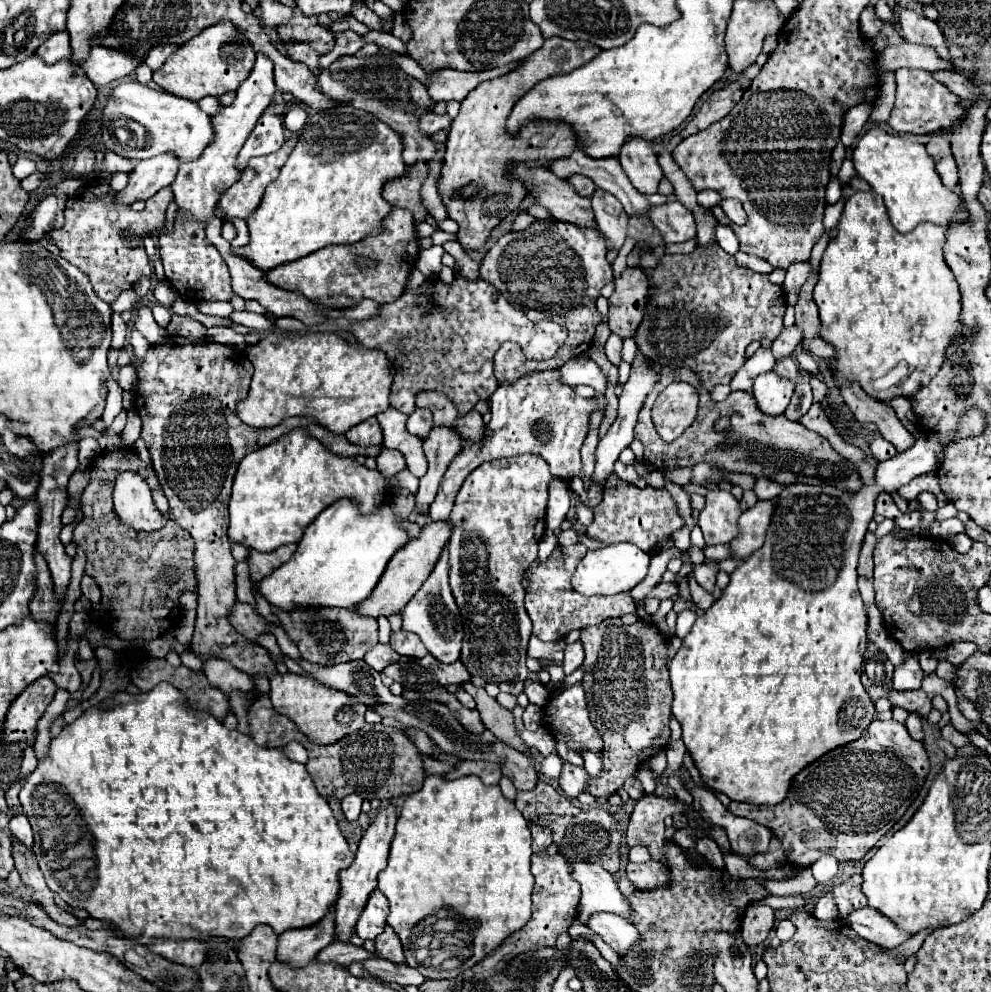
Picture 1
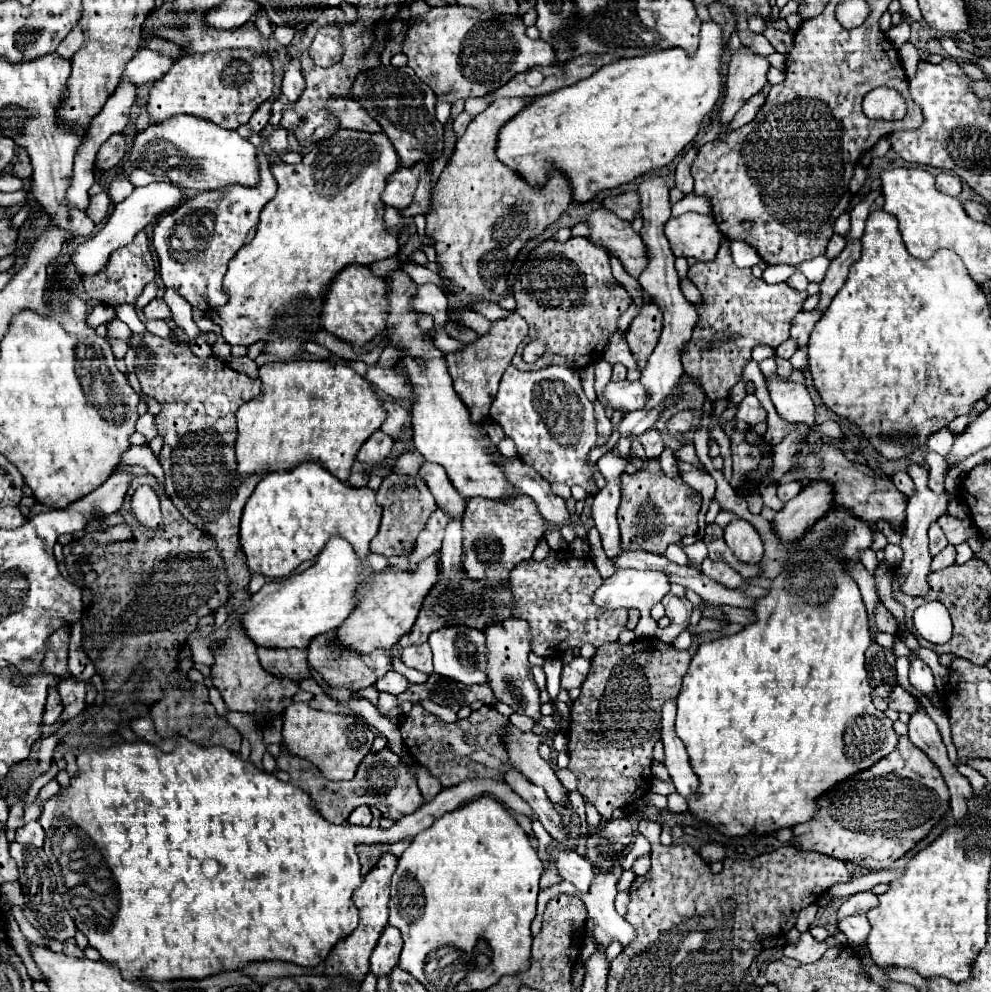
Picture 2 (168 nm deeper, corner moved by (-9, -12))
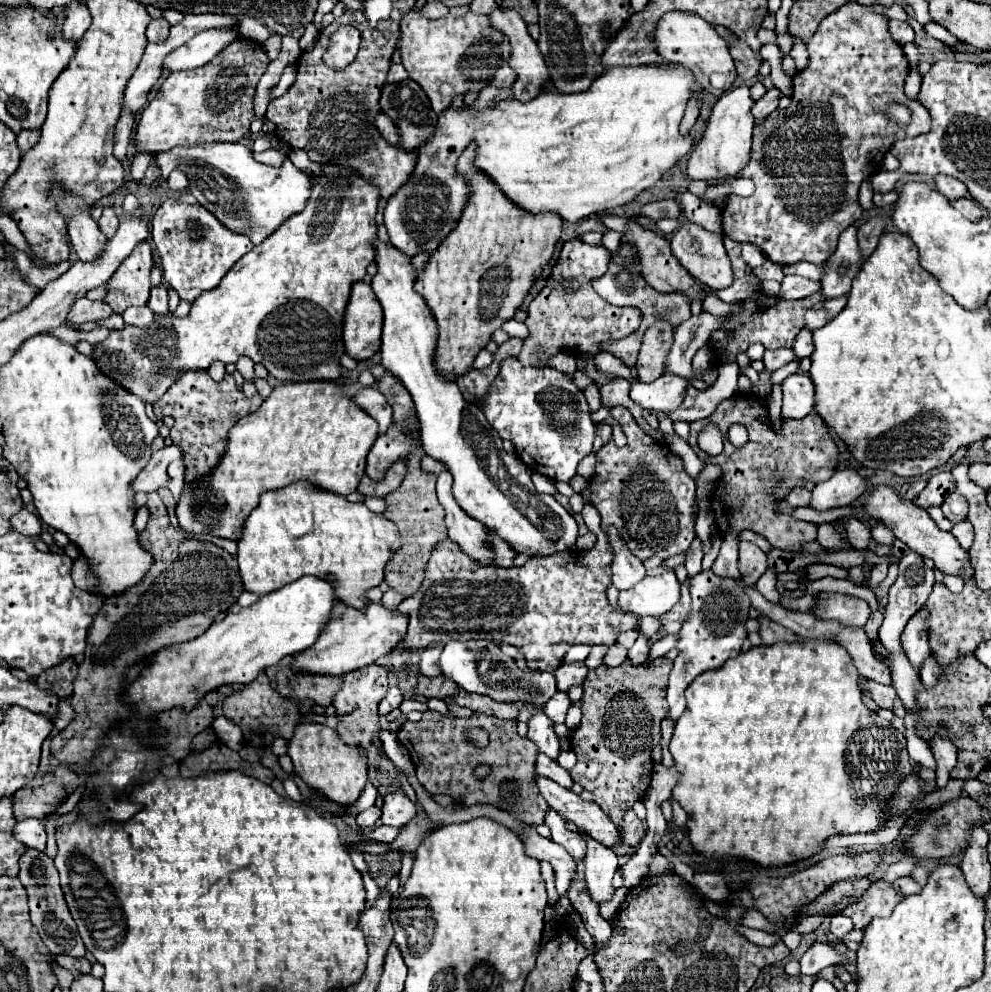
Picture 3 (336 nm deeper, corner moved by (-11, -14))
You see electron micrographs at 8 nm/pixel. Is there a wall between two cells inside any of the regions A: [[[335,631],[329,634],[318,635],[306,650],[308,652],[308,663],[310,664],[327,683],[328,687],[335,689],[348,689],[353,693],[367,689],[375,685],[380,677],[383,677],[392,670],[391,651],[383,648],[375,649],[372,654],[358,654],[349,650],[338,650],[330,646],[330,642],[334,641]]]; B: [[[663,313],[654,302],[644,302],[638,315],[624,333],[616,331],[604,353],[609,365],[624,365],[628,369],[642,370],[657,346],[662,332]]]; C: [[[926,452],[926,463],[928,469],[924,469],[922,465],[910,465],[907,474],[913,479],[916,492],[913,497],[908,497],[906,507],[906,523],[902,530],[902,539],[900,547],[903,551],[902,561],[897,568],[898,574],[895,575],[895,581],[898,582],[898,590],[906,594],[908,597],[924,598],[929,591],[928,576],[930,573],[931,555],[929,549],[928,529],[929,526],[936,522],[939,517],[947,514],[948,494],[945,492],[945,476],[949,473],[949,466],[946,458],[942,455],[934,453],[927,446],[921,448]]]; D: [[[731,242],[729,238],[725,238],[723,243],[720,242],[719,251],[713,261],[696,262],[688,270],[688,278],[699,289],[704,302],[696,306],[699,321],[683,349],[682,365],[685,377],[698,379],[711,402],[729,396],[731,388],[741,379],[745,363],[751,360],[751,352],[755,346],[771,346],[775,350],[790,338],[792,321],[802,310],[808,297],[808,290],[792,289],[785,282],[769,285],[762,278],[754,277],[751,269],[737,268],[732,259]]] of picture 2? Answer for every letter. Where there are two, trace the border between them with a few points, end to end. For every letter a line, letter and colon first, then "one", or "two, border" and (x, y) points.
A: one
B: two, border (626, 332), (626, 343), (638, 368)
C: two, border (928, 469), (927, 486), (934, 492), (944, 492)
D: one

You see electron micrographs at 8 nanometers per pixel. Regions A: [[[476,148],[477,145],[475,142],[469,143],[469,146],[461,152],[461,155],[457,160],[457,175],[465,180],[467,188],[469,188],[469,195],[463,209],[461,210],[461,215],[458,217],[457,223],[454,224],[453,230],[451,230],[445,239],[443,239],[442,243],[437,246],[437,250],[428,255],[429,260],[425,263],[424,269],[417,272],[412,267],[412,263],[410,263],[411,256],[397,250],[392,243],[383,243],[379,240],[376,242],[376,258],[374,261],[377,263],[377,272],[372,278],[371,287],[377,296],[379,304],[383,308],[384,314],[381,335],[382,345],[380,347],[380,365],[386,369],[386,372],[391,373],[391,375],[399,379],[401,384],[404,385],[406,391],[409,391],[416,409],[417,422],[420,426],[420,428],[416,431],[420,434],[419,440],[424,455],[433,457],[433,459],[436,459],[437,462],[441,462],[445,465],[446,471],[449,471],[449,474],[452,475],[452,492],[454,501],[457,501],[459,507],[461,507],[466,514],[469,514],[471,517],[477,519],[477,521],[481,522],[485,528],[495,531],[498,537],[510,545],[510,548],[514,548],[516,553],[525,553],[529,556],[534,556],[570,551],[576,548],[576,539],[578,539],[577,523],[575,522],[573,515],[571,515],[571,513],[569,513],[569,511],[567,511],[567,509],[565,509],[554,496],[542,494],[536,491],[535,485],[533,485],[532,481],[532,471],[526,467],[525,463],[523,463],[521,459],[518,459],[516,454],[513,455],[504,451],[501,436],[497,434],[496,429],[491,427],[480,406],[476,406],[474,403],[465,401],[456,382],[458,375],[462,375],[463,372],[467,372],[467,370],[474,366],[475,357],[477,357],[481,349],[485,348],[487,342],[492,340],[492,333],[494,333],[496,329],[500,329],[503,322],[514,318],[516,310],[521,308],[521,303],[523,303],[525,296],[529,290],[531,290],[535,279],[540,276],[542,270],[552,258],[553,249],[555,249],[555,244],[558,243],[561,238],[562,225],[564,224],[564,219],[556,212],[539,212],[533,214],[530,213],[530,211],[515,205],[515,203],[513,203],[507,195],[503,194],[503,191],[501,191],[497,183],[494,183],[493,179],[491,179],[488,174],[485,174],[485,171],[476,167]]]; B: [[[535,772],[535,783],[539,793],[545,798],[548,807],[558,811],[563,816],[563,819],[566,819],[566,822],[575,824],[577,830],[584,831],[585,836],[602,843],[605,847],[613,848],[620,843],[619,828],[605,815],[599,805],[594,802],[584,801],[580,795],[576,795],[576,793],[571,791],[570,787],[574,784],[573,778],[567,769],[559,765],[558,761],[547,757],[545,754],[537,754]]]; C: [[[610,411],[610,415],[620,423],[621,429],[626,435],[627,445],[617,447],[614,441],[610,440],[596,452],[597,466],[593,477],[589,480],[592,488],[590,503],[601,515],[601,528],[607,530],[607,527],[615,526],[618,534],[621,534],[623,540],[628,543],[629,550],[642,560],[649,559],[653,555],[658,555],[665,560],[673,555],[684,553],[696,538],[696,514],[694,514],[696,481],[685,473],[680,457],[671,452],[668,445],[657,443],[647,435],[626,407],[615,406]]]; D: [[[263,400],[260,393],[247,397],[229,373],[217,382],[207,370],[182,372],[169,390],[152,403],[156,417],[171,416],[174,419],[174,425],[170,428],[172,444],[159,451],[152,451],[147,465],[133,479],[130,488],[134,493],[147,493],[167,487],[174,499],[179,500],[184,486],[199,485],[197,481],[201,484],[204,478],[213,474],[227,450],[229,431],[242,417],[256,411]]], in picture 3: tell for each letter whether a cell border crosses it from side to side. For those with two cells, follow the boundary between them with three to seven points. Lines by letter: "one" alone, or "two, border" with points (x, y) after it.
A: two, border (418, 272), (413, 287), (426, 303), (438, 331), (434, 354), (436, 368), (455, 380)
B: two, border (536, 774), (540, 773), (548, 776), (569, 788)
C: one
D: two, border (172, 444), (181, 453), (184, 465), (184, 485)

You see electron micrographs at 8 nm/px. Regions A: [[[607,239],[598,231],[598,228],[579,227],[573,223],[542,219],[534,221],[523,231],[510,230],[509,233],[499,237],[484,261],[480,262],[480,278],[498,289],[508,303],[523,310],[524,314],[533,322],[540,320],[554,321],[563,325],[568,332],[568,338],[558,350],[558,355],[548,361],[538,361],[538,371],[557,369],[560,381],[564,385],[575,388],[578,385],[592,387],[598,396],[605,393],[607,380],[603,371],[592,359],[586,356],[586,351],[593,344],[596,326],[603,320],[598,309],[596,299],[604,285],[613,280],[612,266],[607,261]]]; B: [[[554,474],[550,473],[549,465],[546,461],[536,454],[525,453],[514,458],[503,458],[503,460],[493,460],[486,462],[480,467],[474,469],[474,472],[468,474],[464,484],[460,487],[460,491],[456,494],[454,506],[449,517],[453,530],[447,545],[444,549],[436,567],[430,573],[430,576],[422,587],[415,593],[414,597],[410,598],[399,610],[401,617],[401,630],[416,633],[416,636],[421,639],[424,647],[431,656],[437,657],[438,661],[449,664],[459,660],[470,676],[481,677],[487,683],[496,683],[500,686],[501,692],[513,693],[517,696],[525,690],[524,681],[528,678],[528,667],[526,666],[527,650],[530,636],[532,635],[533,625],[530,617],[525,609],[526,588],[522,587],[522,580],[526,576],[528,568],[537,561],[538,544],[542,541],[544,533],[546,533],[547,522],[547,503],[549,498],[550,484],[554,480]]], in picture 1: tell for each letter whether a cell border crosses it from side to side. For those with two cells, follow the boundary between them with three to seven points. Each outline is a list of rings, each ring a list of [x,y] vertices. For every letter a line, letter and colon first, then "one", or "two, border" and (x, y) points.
A: two, border (585, 355), (583, 353), (578, 356), (572, 356), (557, 369)
B: two, border (447, 549), (448, 586), (458, 609), (463, 632), (459, 659)

